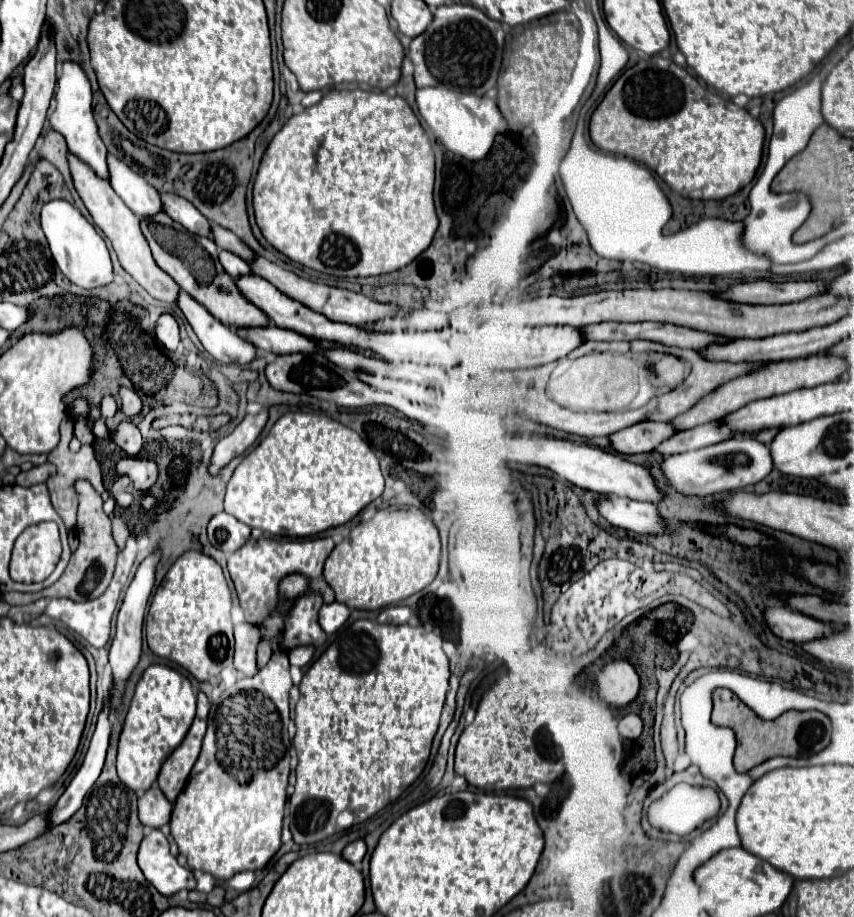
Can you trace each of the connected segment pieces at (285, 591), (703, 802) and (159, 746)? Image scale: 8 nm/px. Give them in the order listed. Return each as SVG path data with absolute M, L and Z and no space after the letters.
M291 574L281 582L281 596L285 596L285 598L289 596L293 600L299 594L303 594L305 586L307 586L307 578L303 578L301 574Z
M677 784L659 800L649 806L649 822L665 832L673 832L677 836L687 836L703 822L715 818L719 812L719 796L709 786L691 786L691 784Z
M161 664L149 666L137 682L135 696L131 700L117 754L117 774L131 790L149 790L157 780L159 770L167 756L183 742L191 722L195 718L195 692L191 682L177 670Z

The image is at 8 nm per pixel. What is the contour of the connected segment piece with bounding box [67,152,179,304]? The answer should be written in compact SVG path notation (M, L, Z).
M67 152L67 160L69 160L69 170L71 170L71 178L73 178L73 186L77 190L77 194L81 196L85 208L89 210L93 222L101 228L101 232L109 238L119 264L157 300L175 304L179 288L175 284L173 278L169 278L153 260L149 244L139 228L139 218L125 206L125 202L113 192L111 184L107 180L101 180L101 176L97 176L93 172L93 168L89 168L89 164L85 164L83 160L77 160L77 156L71 156L71 152Z

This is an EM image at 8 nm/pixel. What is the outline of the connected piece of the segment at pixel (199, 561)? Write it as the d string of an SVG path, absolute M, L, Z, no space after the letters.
M195 550L179 556L151 598L145 618L145 634L153 654L177 662L201 682L219 674L223 666L231 664L231 590L221 566L213 558Z

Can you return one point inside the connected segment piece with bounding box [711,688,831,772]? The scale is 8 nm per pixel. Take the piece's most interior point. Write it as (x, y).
(801, 734)

